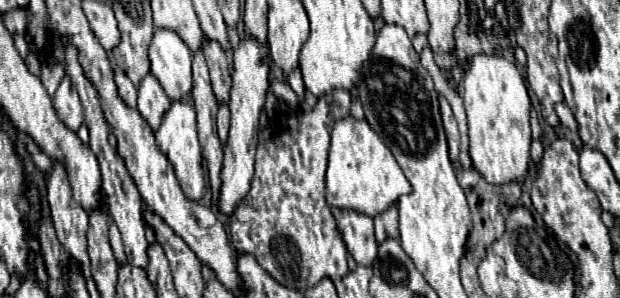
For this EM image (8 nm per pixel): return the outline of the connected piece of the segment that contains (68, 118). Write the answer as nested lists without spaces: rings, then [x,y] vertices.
[[[65,75],[59,89],[53,95],[53,107],[57,111],[57,117],[69,127],[71,131],[77,131],[83,123],[83,105],[79,101],[75,85]]]

